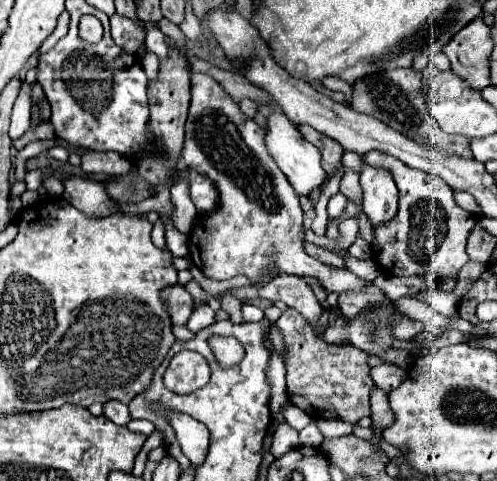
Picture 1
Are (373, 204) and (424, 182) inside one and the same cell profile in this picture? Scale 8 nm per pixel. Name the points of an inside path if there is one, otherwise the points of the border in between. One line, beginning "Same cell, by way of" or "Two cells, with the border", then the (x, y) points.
Two cells, with the border (363, 162), (371, 167), (389, 170), (399, 191), (398, 212), (396, 216), (391, 221), (374, 227)

